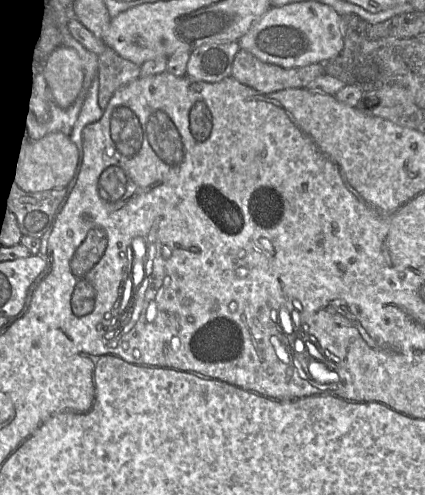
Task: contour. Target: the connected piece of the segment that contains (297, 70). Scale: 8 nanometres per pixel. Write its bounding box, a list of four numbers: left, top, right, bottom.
[231,49,323,94]

